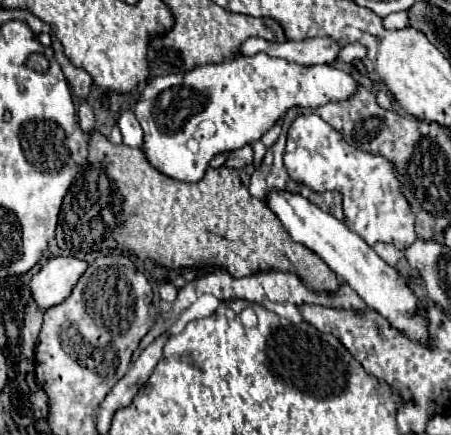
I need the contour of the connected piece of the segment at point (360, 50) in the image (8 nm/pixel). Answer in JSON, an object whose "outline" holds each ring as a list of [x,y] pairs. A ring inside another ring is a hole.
{"outline":[[[348,44],[339,53],[338,60],[344,63],[351,63],[353,59],[361,59],[366,55],[366,48],[356,44]]]}

